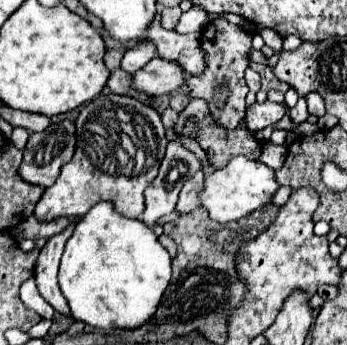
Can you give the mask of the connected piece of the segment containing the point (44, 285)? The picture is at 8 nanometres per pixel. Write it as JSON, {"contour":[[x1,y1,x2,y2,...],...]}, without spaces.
{"contour":[[69,224,63,232,47,238,47,244,41,248,41,254,35,264,35,282,37,282,41,296,61,314,69,314,69,306,57,284,57,268,59,268,59,260,63,254,63,246,73,234,73,228,75,224]]}

